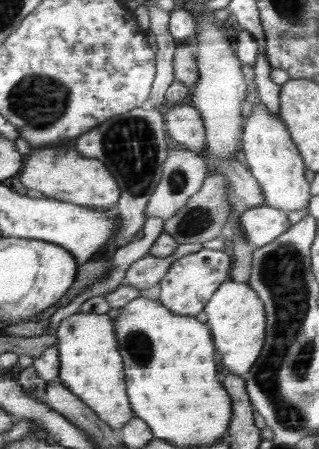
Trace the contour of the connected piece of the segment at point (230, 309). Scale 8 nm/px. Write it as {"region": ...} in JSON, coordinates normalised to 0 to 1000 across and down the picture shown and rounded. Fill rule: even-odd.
{"region":[[[718,624],[671,653],[671,661],[646,677],[643,695],[649,699],[646,722],[661,728],[661,739],[671,742],[674,777],[687,780],[693,811],[712,815],[724,833],[765,837],[793,815],[828,766],[831,695],[824,673],[777,633]]]}

